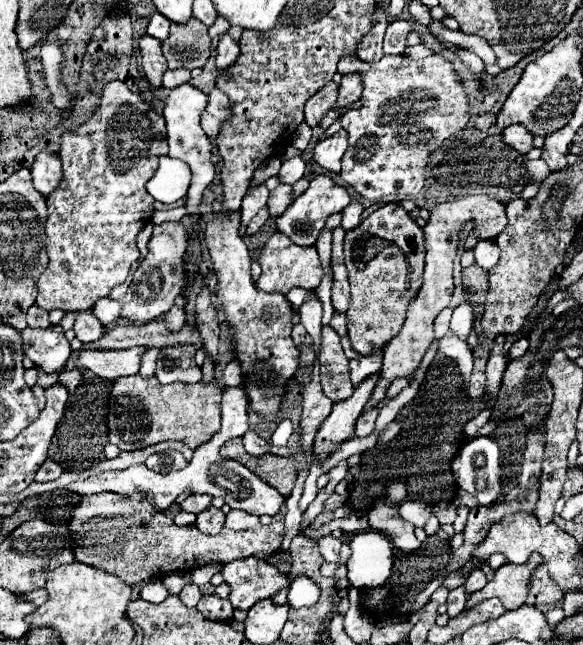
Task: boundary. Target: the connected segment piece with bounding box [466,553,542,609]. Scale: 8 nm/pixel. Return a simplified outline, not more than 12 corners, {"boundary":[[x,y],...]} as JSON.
{"boundary":[[532,553],[522,565],[504,563],[484,589],[470,595],[470,609],[498,597],[506,609],[526,601],[530,573],[542,563]]}

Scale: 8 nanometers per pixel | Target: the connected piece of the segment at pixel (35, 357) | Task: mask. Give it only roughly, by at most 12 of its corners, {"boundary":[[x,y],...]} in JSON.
{"boundary":[[60,325],[20,331],[24,353],[58,373],[72,353]]}

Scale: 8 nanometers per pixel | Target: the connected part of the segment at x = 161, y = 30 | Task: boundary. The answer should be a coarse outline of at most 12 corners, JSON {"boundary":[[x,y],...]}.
{"boundary":[[154,13],[148,23],[148,35],[164,41],[170,21]]}

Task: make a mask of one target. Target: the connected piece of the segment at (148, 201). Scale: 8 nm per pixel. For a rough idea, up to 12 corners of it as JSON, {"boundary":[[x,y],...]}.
{"boundary":[[108,81],[60,137],[38,307],[92,309],[140,259],[164,119]]}

